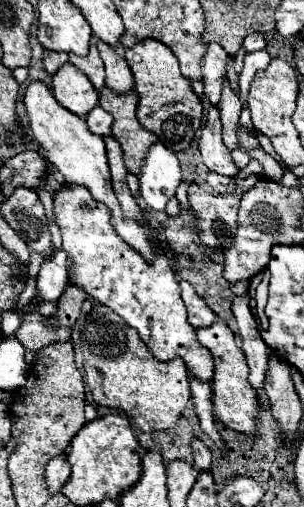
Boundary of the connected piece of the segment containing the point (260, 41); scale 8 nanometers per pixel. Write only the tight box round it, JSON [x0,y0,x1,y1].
[243,34,267,52]

